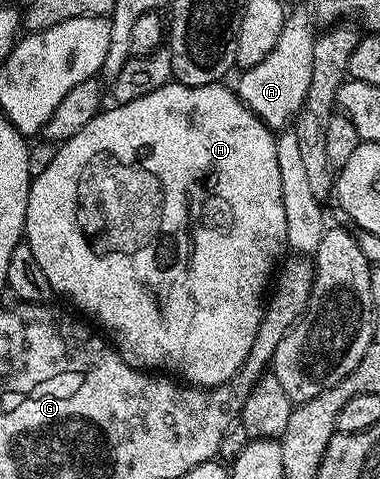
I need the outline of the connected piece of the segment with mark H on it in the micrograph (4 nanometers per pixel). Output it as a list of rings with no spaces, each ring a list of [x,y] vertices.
[[[169,82],[163,84],[158,90],[154,90],[154,94],[146,94],[146,98],[134,98],[134,102],[116,104],[115,106],[111,106],[112,108],[105,107],[97,116],[90,118],[90,122],[86,122],[86,126],[82,126],[82,130],[78,134],[74,134],[74,138],[63,141],[56,149],[54,162],[50,162],[50,166],[46,166],[46,170],[42,170],[42,174],[34,177],[32,189],[26,202],[26,219],[24,219],[24,240],[30,246],[30,250],[34,250],[34,258],[38,261],[38,266],[42,266],[43,272],[46,273],[46,282],[50,282],[53,293],[57,297],[65,296],[70,303],[77,304],[85,312],[85,314],[83,313],[85,317],[93,316],[105,328],[103,331],[110,337],[111,343],[114,345],[116,351],[119,352],[120,357],[131,368],[159,370],[161,373],[171,374],[173,377],[179,378],[181,381],[198,388],[217,388],[219,384],[228,383],[236,375],[236,371],[246,362],[246,358],[250,354],[250,346],[254,346],[254,338],[258,334],[258,326],[264,317],[266,289],[273,279],[274,269],[277,267],[278,261],[281,259],[280,251],[289,247],[286,209],[283,206],[282,196],[282,173],[278,170],[277,137],[274,135],[273,129],[266,127],[240,101],[239,96],[236,95],[231,87],[224,87],[223,83],[207,84],[206,86],[186,86],[179,82]]]

